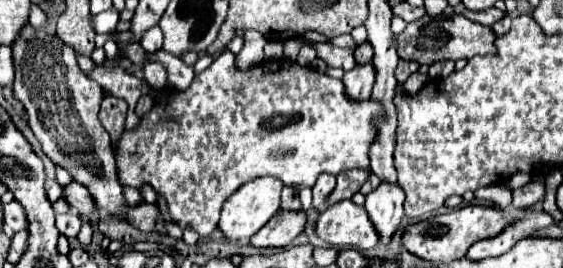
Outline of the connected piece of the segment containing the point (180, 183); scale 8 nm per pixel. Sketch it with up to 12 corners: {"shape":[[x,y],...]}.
{"shape":[[224,50],[118,142],[208,236],[248,180],[370,166],[382,102]]}

